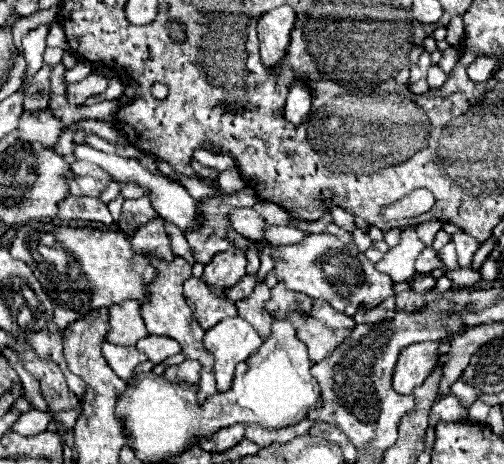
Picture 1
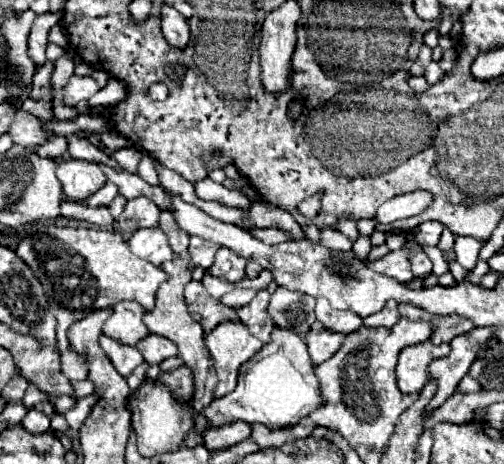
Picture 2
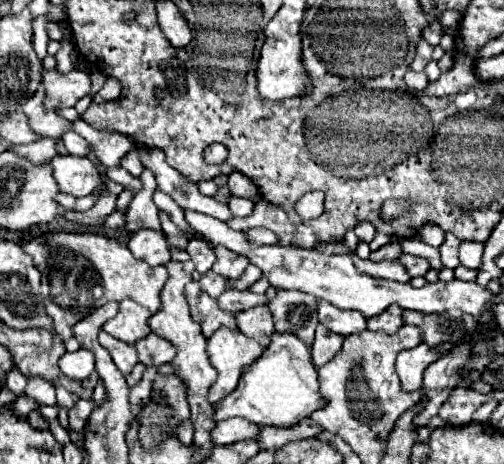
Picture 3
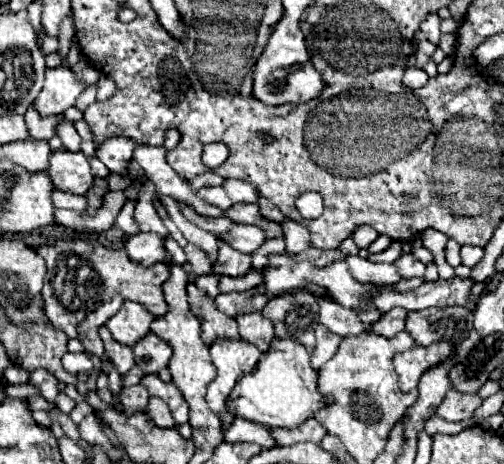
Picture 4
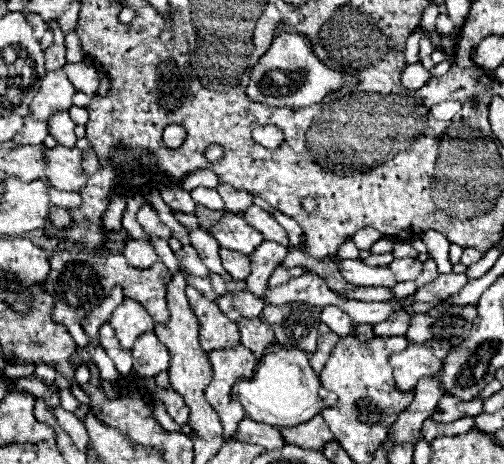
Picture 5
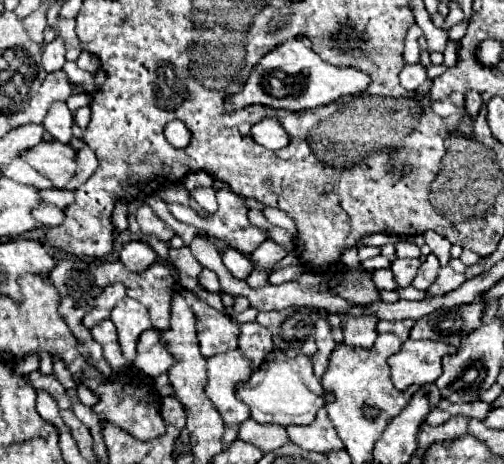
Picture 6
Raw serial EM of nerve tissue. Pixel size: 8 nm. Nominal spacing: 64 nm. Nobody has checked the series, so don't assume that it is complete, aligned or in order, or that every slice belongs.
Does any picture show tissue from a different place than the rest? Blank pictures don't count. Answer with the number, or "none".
none

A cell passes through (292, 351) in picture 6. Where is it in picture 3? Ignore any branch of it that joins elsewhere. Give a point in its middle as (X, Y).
(291, 312)

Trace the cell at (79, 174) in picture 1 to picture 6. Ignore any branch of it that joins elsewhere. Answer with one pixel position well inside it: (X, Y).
(58, 161)

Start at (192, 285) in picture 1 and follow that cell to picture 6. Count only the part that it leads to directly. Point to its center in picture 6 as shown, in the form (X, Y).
(218, 333)

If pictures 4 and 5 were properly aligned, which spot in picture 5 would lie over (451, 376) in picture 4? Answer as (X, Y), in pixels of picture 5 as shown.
(451, 376)

